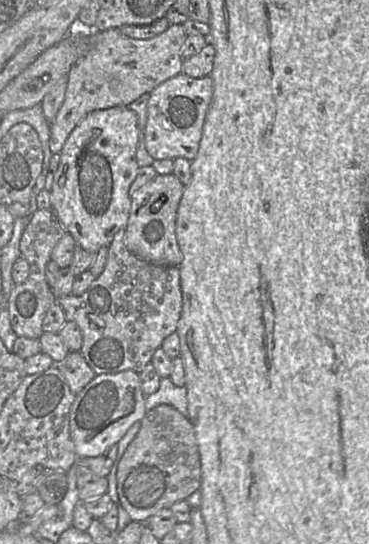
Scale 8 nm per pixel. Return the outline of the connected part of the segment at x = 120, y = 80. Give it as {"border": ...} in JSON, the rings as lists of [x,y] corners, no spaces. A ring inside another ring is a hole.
{"border":[[[182,24],[170,25],[164,32],[149,39],[127,37],[119,28],[91,34],[88,37],[89,50],[72,66],[64,102],[50,125],[51,152],[61,152],[71,132],[89,113],[128,106],[142,95],[150,94],[164,81],[182,73],[181,49],[186,38]]]}

